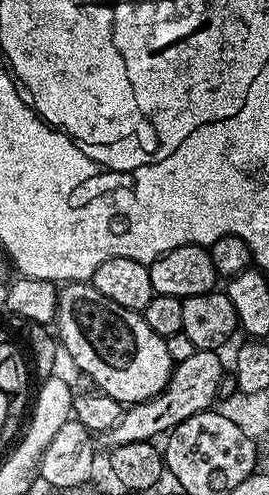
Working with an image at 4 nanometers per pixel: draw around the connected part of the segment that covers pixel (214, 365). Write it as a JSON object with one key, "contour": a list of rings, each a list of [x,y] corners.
{"contour":[[[196,350],[193,356],[189,356],[189,360],[178,363],[172,369],[171,378],[160,394],[144,402],[128,405],[124,409],[123,415],[117,420],[115,427],[106,431],[105,438],[108,438],[108,443],[111,446],[120,446],[134,442],[150,442],[157,439],[158,434],[166,435],[174,426],[181,424],[181,420],[189,420],[189,416],[197,416],[202,410],[212,409],[213,403],[220,397],[219,386],[225,373],[225,367],[223,367],[222,360],[218,358],[219,356],[214,350]]]}

